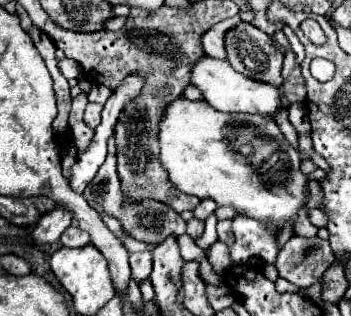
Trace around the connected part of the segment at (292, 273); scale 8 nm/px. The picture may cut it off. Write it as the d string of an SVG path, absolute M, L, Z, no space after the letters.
M290 238L279 251L274 265L280 277L298 287L308 287L322 279L333 260L335 256L327 240Z

